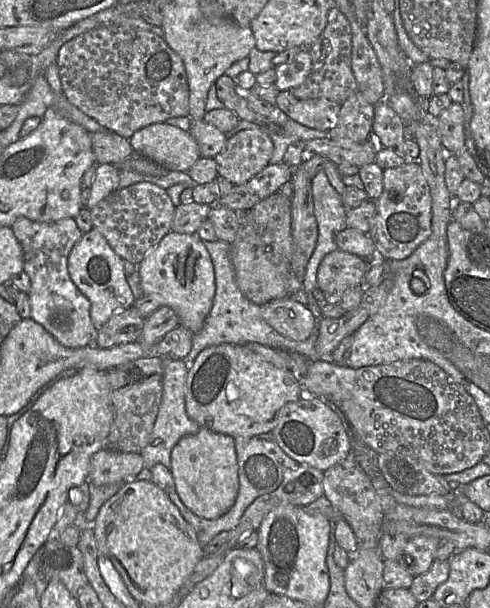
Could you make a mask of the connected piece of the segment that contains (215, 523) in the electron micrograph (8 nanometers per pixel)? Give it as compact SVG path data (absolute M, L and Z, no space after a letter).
M272 431L252 437L233 437L238 465L239 489L231 508L222 516L205 519L194 514L190 509L179 510L183 518L193 527L199 542L207 544L222 531L234 529L240 522L244 511L258 497L274 492L281 484L285 474L295 470L298 463L289 457L278 445Z

